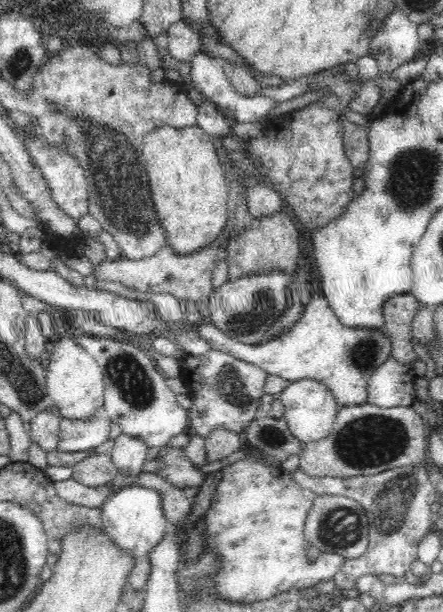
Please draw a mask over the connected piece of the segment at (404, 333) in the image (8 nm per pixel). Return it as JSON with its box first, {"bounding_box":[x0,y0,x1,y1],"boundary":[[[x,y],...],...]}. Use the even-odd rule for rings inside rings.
{"bounding_box":[383,293,425,368],"boundary":[[[410,293],[390,296],[383,305],[384,328],[392,338],[392,356],[411,368],[419,358],[412,347],[412,324],[418,310],[425,308]]]}

